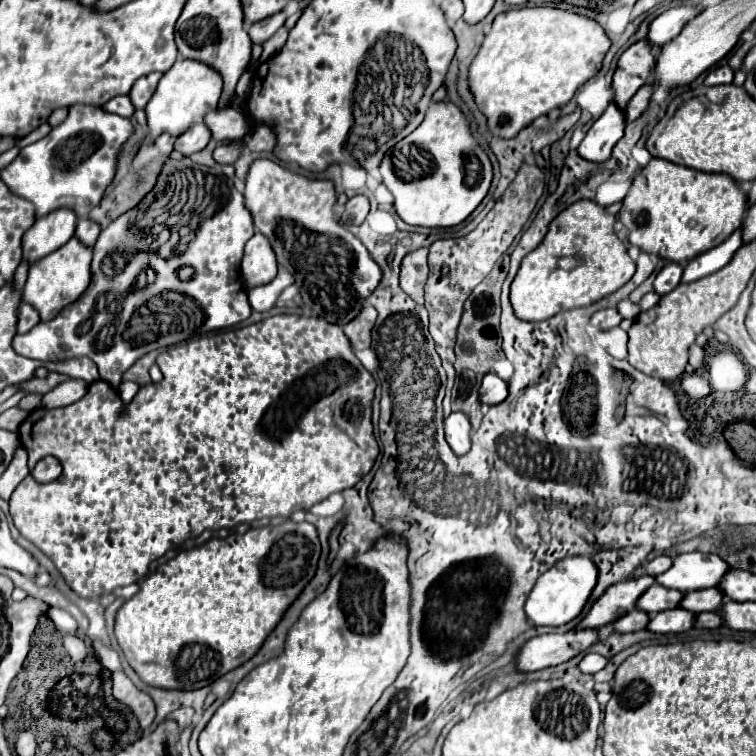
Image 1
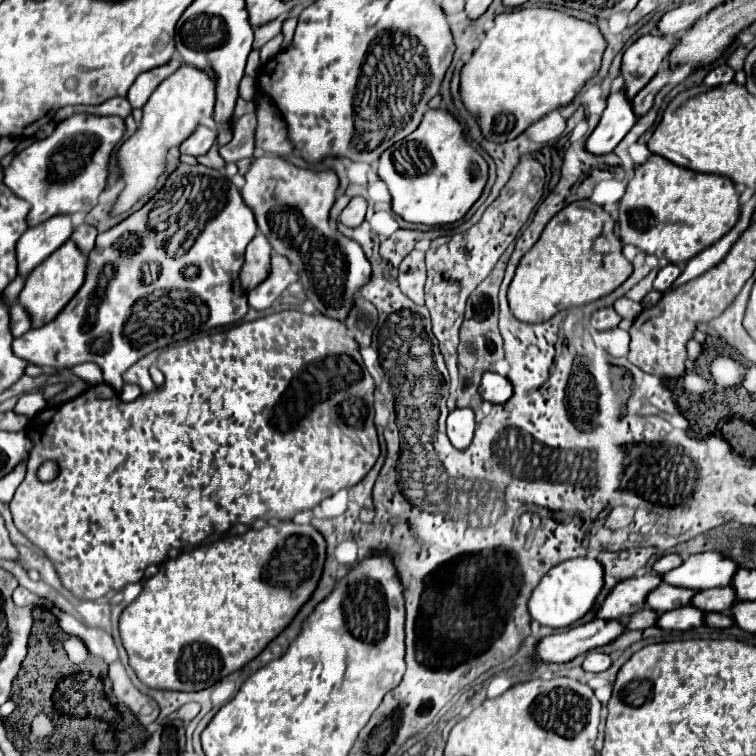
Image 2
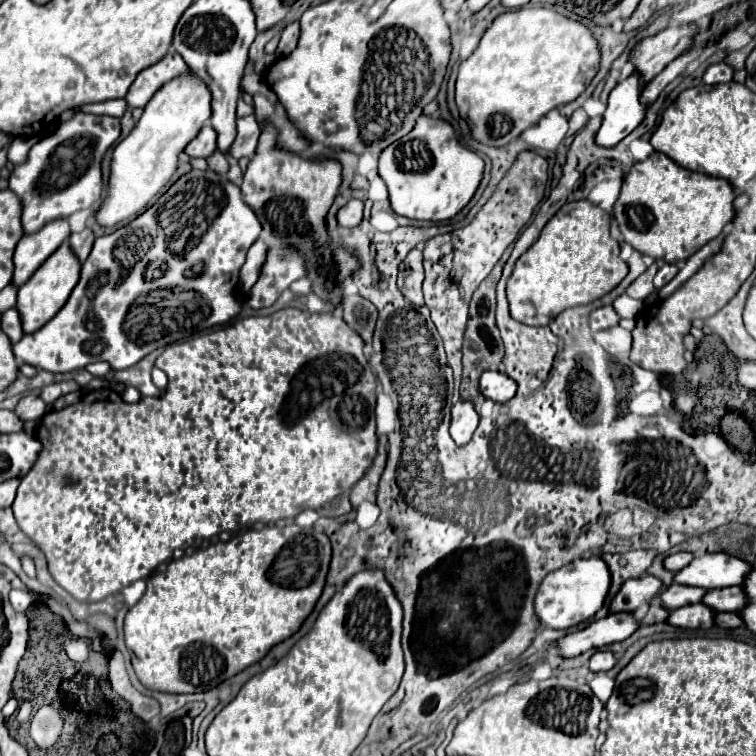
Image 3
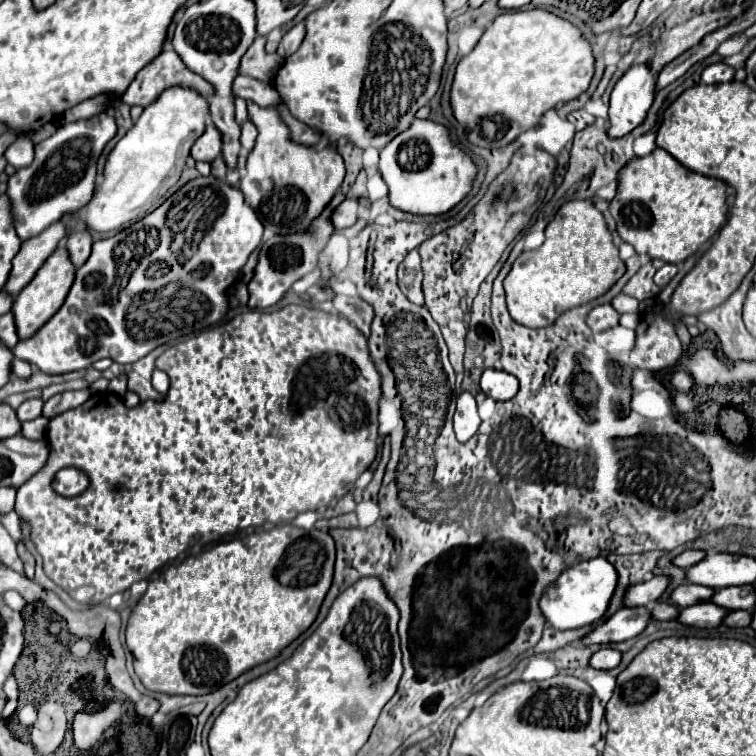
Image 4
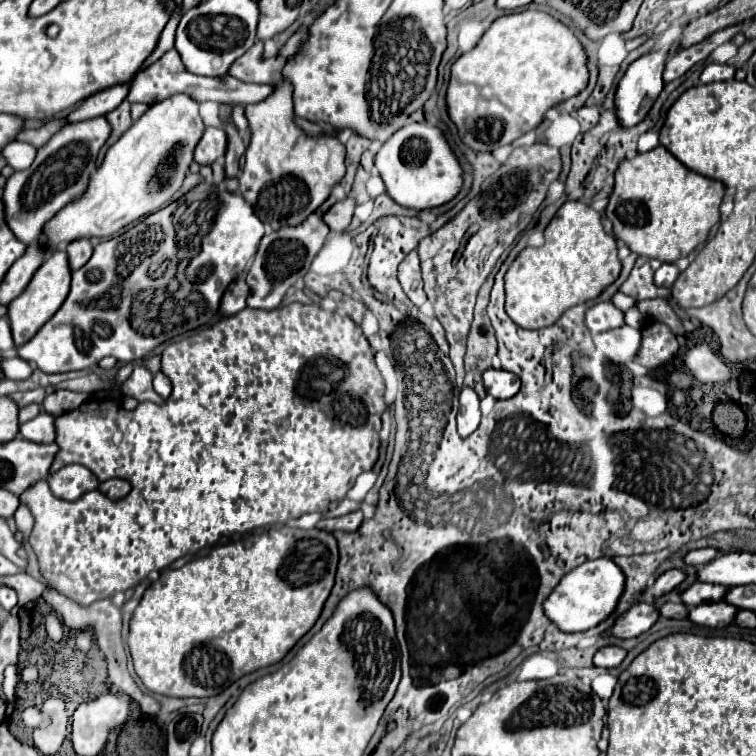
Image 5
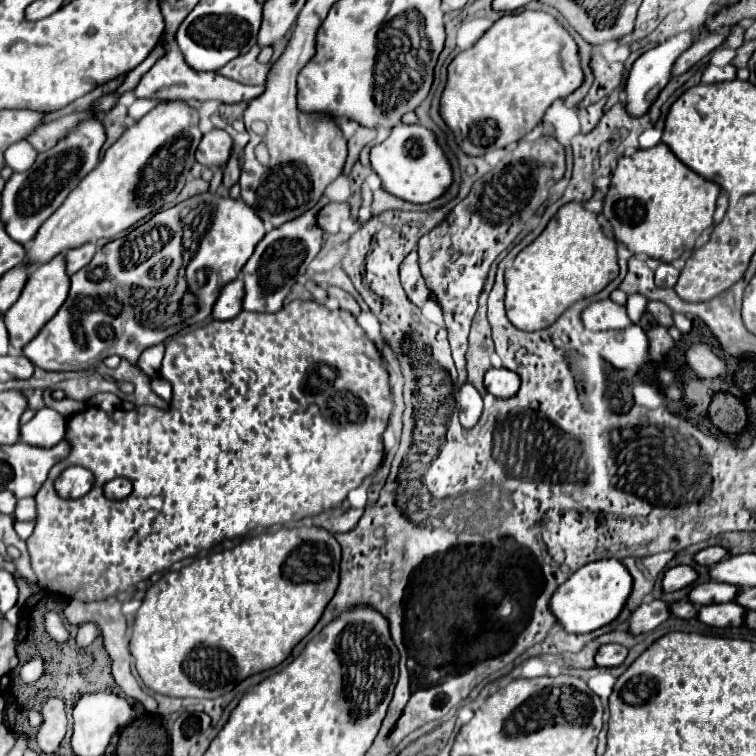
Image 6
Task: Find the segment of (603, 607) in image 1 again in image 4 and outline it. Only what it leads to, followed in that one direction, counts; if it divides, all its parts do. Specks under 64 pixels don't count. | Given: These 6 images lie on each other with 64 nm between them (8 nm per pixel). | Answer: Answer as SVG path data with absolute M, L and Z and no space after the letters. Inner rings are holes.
M654 576L650 582L642 582L640 586L632 586L628 590L628 598L624 598L624 606L648 606L650 602L658 600L664 590L668 588L670 578L668 576Z

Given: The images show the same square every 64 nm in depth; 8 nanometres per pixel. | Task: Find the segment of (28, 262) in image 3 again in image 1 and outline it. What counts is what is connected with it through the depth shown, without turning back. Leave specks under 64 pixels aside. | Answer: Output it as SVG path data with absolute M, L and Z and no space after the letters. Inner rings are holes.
M56 210L44 218L38 218L22 238L22 260L34 264L58 250L74 236L74 228L76 214L72 210Z

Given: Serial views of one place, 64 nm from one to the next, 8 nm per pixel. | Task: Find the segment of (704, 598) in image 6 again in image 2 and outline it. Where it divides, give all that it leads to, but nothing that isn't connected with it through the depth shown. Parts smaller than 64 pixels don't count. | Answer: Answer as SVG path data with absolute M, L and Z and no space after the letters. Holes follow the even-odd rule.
M662 582L662 586L652 590L652 594L648 596L648 606L652 610L656 610L658 614L660 612L668 612L668 610L674 610L676 606L692 604L694 594L696 594L696 590L676 588L676 586L670 586L670 584Z

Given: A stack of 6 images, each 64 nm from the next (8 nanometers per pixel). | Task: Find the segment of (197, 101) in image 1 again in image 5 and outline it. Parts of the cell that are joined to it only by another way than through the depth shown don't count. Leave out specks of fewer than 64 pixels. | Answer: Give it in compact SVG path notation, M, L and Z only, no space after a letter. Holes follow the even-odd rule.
M176 94L152 104L146 114L108 148L104 162L90 174L80 198L68 202L44 226L44 250L58 250L62 244L70 244L78 238L110 238L132 222L168 206L188 174L202 132L204 124L198 114L198 102L186 94Z

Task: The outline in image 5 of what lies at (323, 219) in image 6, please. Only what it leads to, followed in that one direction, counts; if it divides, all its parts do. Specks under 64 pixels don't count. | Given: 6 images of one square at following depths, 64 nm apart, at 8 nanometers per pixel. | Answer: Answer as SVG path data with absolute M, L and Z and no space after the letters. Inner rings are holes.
M346 198L342 202L336 202L322 218L332 232L342 232L350 224L352 214L354 214L354 200Z

